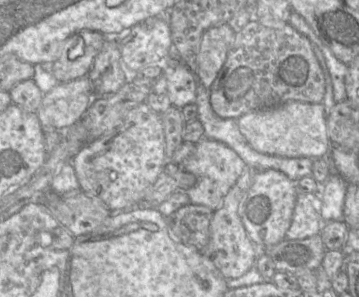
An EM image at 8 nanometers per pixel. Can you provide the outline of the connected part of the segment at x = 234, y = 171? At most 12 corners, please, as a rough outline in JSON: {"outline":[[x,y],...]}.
{"outline":[[204,137],[180,165],[197,177],[185,193],[216,211],[247,165]]}

